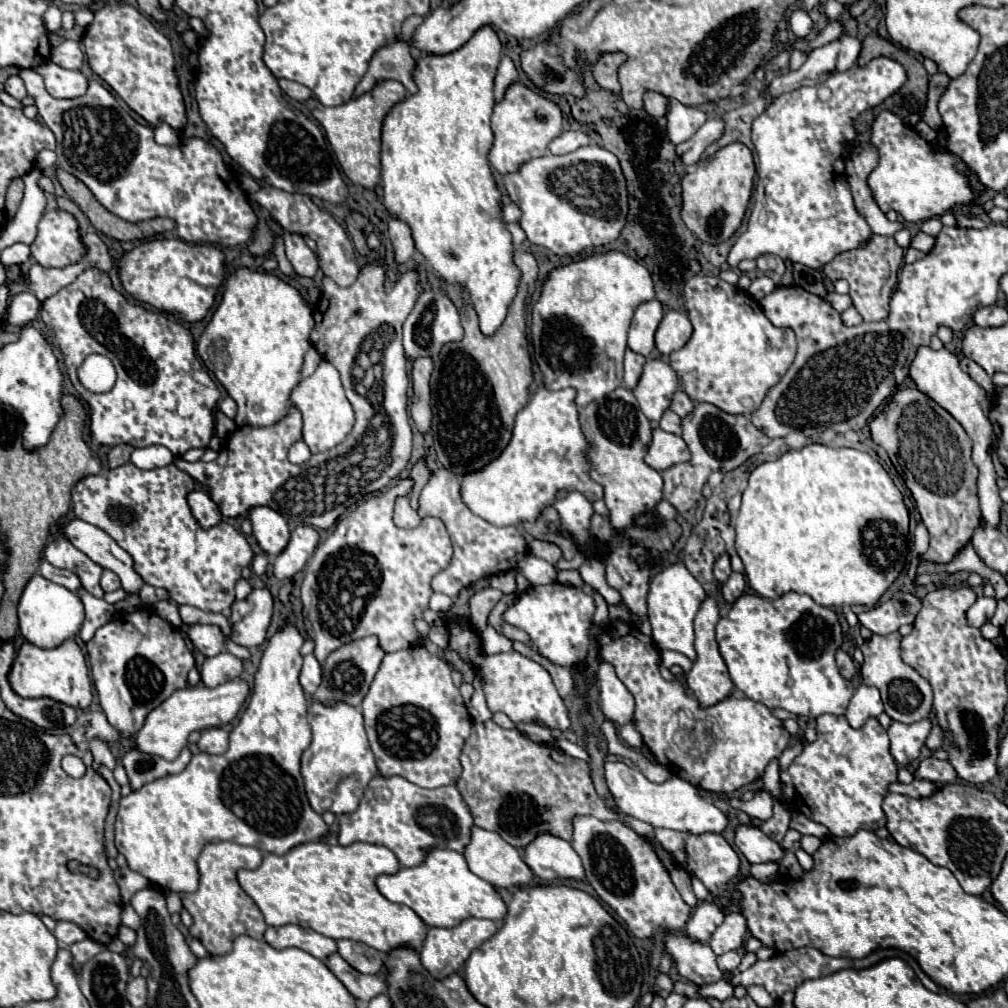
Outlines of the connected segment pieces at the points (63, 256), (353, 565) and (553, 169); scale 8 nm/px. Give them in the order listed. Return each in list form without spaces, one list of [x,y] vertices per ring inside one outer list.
[[[58,208],[48,210],[42,216],[38,236],[30,248],[34,260],[44,268],[66,268],[86,256],[76,218]]]
[[[400,480],[396,486],[372,496],[356,510],[348,512],[338,524],[336,530],[320,542],[312,560],[308,562],[306,576],[300,586],[300,600],[302,600],[302,614],[308,624],[304,624],[308,636],[314,640],[314,656],[318,662],[324,662],[330,652],[340,648],[342,644],[378,636],[380,648],[384,652],[406,650],[420,644],[420,632],[416,630],[416,620],[426,620],[428,624],[446,624],[444,612],[434,612],[428,606],[432,596],[430,580],[446,568],[452,560],[452,544],[450,534],[446,532],[443,522],[436,517],[423,518],[419,527],[404,530],[398,528],[392,520],[394,500],[402,494],[408,494],[412,488],[412,480]]]
[[[584,146],[576,152],[564,154],[564,156],[542,156],[534,158],[528,164],[522,166],[516,174],[504,176],[506,192],[510,194],[510,200],[520,206],[522,218],[520,226],[526,230],[526,236],[532,244],[544,246],[552,250],[558,256],[578,256],[588,248],[608,246],[614,242],[628,216],[628,192],[626,192],[626,180],[622,176],[622,168],[618,164],[618,158],[600,146]]]

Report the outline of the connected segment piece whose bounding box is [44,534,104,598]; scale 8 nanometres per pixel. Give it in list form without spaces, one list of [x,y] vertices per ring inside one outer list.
[[[58,536],[56,540],[52,540],[46,550],[44,550],[44,558],[56,566],[56,568],[68,568],[74,574],[80,576],[82,586],[96,598],[102,598],[104,592],[100,588],[100,576],[102,576],[102,566],[94,564],[86,554],[82,554],[78,548],[74,548],[70,544],[70,540],[66,540],[66,536]]]

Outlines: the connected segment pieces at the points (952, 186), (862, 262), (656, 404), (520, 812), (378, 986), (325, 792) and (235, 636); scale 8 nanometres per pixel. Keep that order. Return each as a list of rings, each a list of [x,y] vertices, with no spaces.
[[[880,112],[872,126],[872,144],[880,152],[880,162],[872,170],[868,184],[882,212],[894,210],[906,222],[938,218],[954,204],[968,204],[974,198],[970,176],[956,170],[960,156],[936,152],[912,126],[906,126],[892,112]]]
[[[872,236],[870,244],[852,252],[838,254],[830,264],[824,266],[824,276],[832,282],[838,278],[848,280],[850,284],[850,296],[854,300],[854,308],[862,314],[866,322],[878,322],[884,320],[890,312],[888,308],[888,294],[894,290],[894,274],[900,268],[904,258],[904,250],[888,236]]]
[[[646,360],[634,396],[648,420],[658,422],[662,418],[662,414],[670,408],[676,390],[680,390],[680,384],[670,364],[664,360]]]
[[[492,720],[472,726],[472,734],[464,744],[462,774],[456,788],[468,802],[474,824],[498,832],[508,844],[522,850],[538,832],[550,832],[566,842],[572,840],[574,816],[594,816],[602,822],[616,820],[616,812],[604,806],[604,800],[596,794],[590,766],[586,760],[578,760],[550,748],[536,744],[518,730],[506,730]]]
[[[332,954],[326,960],[326,964],[338,976],[338,980],[362,1002],[368,1002],[374,996],[386,992],[386,970],[376,974],[362,974],[354,970],[350,964],[346,964],[346,960],[342,960],[340,954]]]
[[[314,702],[308,708],[308,722],[312,728],[312,744],[302,754],[302,778],[310,806],[318,814],[350,814],[358,808],[368,782],[378,776],[376,760],[366,738],[362,712],[342,702],[338,702],[336,708],[326,708],[320,702]]]
[[[256,588],[246,600],[232,604],[230,624],[232,640],[240,646],[260,646],[272,618],[272,594],[268,588]]]

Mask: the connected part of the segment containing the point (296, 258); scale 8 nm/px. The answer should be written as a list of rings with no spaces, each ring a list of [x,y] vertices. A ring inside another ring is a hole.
[[[284,232],[284,248],[286,248],[286,256],[290,260],[290,264],[294,266],[298,276],[304,278],[314,278],[316,270],[318,270],[318,260],[314,256],[314,252],[306,246],[304,238],[300,234],[290,234]]]

